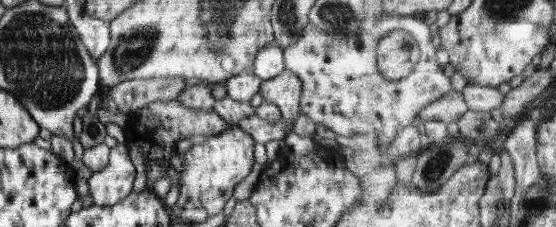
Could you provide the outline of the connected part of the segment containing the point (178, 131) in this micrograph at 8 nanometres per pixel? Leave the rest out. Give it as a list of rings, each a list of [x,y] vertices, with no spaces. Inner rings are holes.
[[[173,96],[172,101],[155,101],[132,113],[131,122],[123,127],[126,144],[137,143],[142,147],[147,167],[148,183],[154,183],[166,177],[164,172],[171,168],[170,157],[174,153],[176,143],[190,135],[217,135],[232,129],[229,124],[213,110],[190,109]]]

